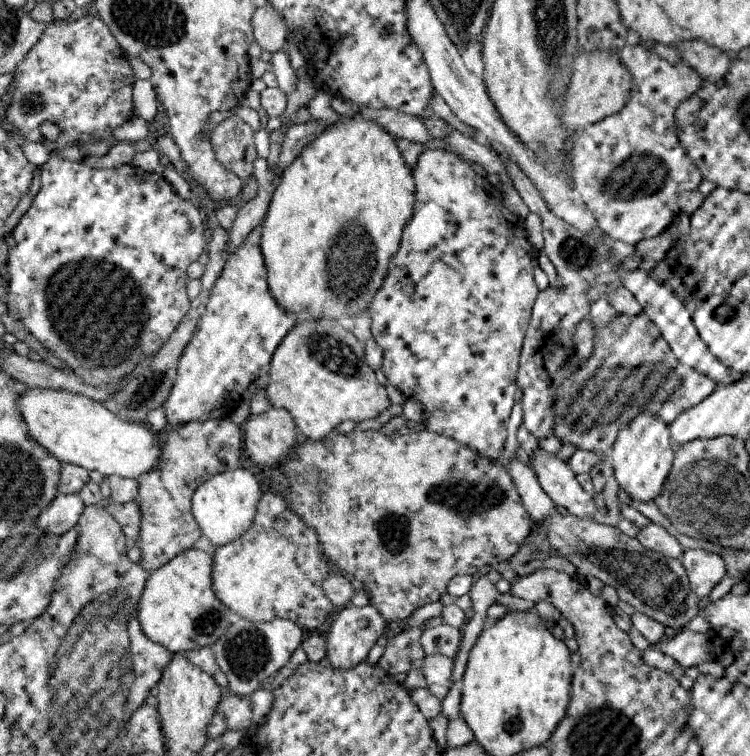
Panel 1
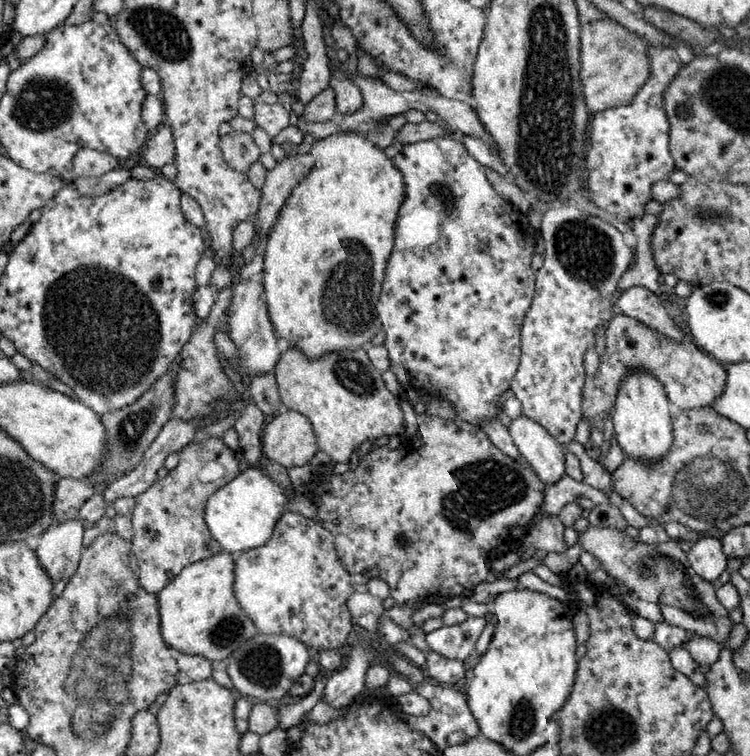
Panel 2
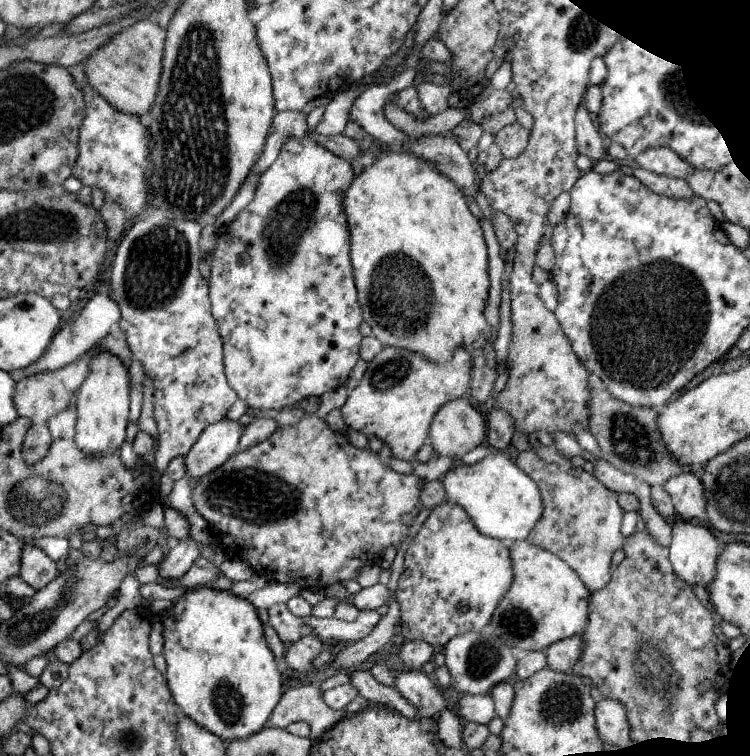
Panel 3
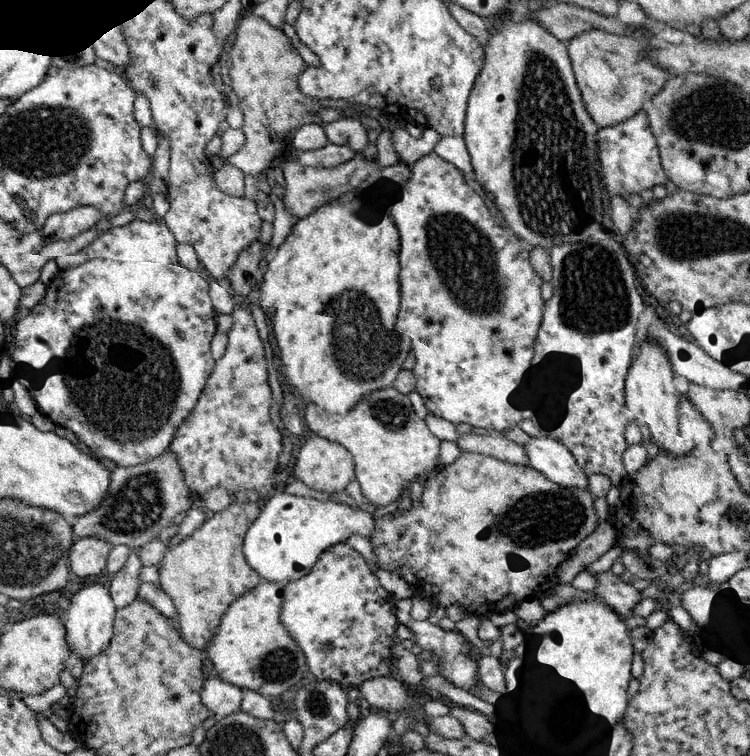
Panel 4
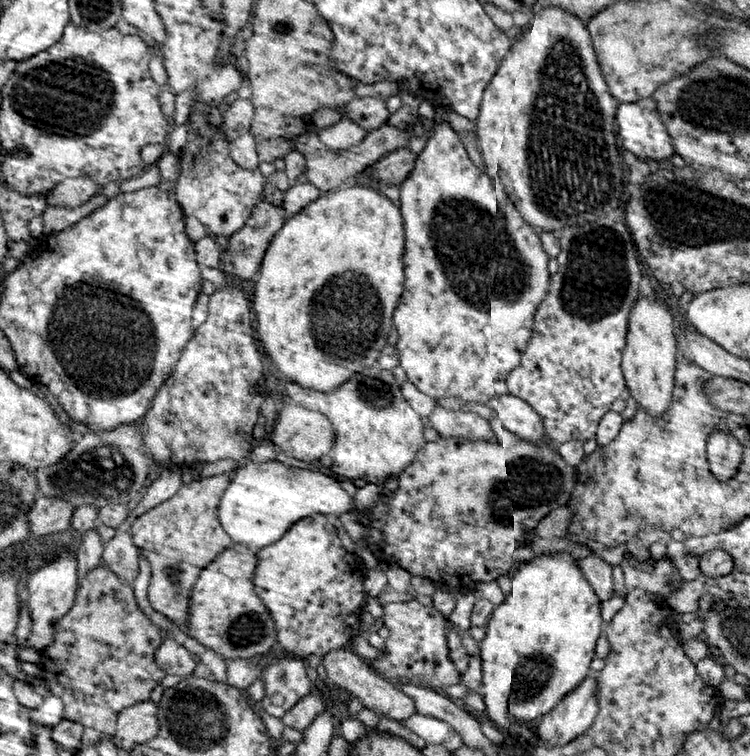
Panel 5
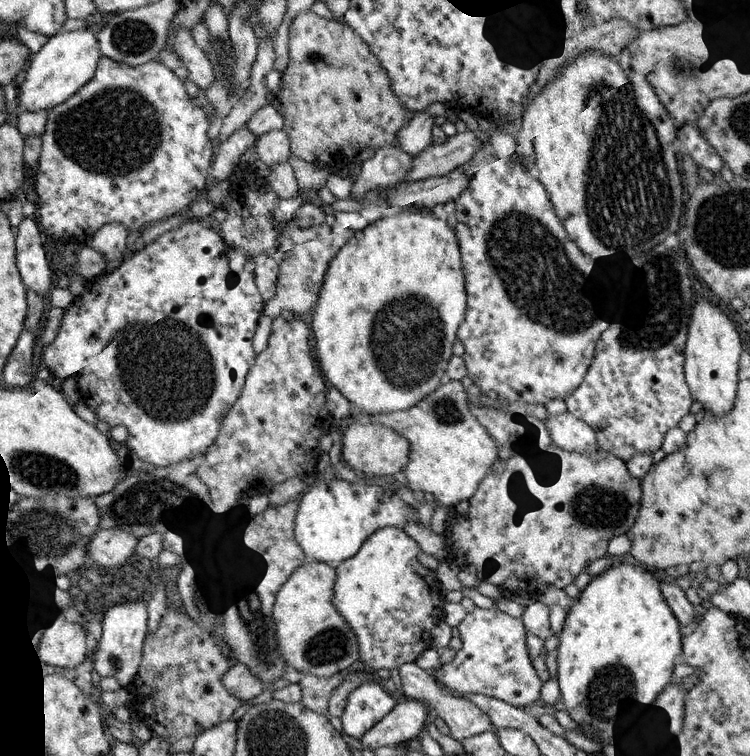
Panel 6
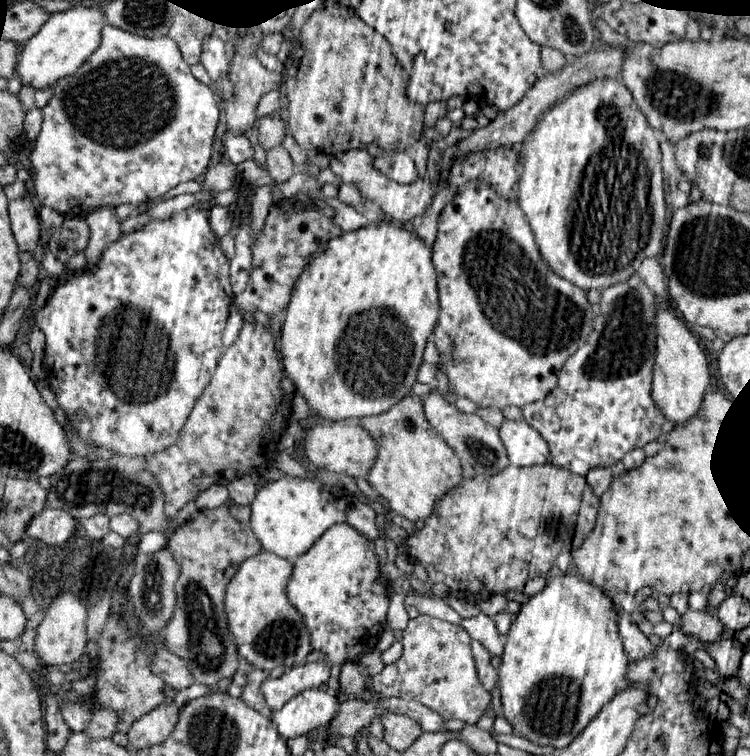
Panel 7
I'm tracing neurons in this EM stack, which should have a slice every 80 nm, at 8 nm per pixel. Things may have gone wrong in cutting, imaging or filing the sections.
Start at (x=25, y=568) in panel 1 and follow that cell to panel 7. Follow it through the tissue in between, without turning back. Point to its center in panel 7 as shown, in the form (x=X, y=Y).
(x=6, y=620)

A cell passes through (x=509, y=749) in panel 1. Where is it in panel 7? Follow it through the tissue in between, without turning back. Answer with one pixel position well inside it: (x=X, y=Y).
(x=563, y=661)

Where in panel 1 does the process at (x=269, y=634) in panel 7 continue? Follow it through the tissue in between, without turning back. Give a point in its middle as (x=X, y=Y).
(x=179, y=609)

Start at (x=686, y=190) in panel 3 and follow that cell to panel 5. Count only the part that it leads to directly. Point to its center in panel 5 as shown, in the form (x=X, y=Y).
(x=56, y=219)

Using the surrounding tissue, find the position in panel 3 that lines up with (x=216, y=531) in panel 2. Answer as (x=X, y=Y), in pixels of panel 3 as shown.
(x=537, y=522)

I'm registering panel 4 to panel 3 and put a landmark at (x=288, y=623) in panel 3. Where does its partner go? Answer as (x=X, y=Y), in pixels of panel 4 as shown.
(x=499, y=651)

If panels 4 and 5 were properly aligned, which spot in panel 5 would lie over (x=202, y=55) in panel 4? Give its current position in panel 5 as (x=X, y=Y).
(x=219, y=22)

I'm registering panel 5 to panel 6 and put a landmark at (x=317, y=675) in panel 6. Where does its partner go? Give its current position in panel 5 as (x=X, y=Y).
(x=242, y=656)

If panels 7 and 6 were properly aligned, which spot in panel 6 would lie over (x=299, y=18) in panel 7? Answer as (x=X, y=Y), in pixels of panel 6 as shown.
(x=289, y=31)

